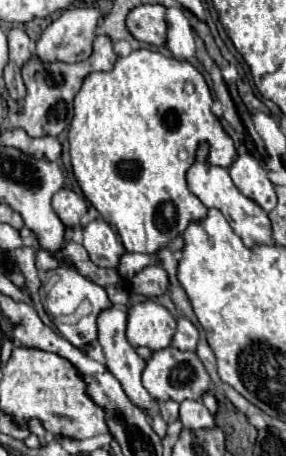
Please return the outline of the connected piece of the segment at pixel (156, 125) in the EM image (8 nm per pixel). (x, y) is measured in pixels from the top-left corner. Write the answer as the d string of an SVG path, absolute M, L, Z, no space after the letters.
M137 49L137 51L129 53L127 57L119 57L117 63L115 63L115 67L109 73L105 73L105 71L91 73L83 81L81 91L75 95L75 115L73 115L71 129L69 129L73 175L75 175L81 191L83 191L83 195L89 199L89 203L101 213L101 217L109 225L113 225L117 229L117 233L121 237L121 243L125 245L127 251L131 251L131 253L155 253L161 247L165 247L171 239L175 239L179 233L183 233L183 229L187 229L187 225L191 221L203 219L207 215L207 207L189 191L187 181L185 181L185 173L187 173L187 169L195 161L197 147L199 147L199 143L209 143L211 145L211 165L227 167L227 165L231 165L231 161L235 157L235 145L233 145L231 137L223 131L219 119L211 113L211 105L213 105L213 99L211 99L209 87L207 87L203 75L191 63L179 61L175 57L169 57L169 55L161 53L161 51L151 51L151 49Z

